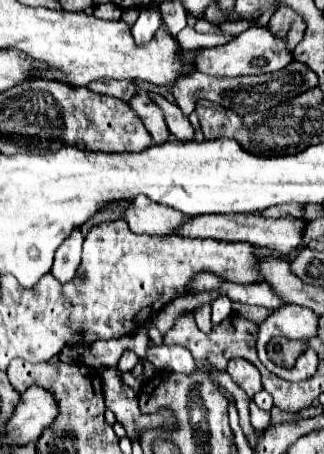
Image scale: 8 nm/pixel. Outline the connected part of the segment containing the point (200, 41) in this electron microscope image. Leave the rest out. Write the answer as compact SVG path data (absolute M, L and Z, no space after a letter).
M184 27L178 35L176 35L178 43L182 49L198 49L198 47L214 47L214 45L222 45L222 43L228 43L230 39L234 37L228 37L228 35L200 35L196 33L192 27Z

